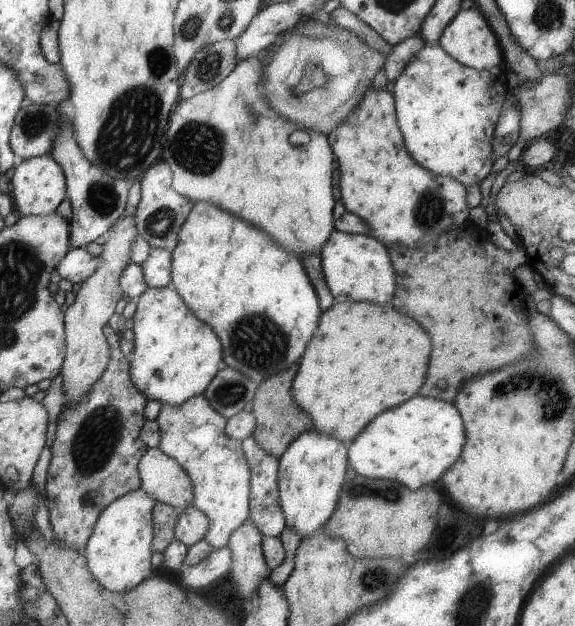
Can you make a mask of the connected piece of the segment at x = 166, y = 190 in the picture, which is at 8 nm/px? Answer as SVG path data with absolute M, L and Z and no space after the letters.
M163 160L155 161L143 173L141 183L141 199L136 209L138 234L151 248L167 249L172 252L178 241L178 234L184 220L187 220L194 202L179 194L172 187L174 174L171 167Z

